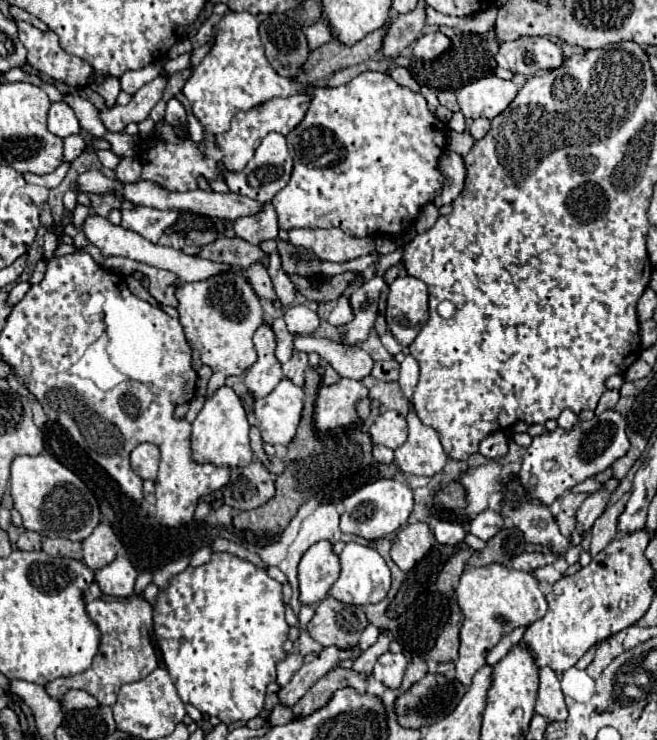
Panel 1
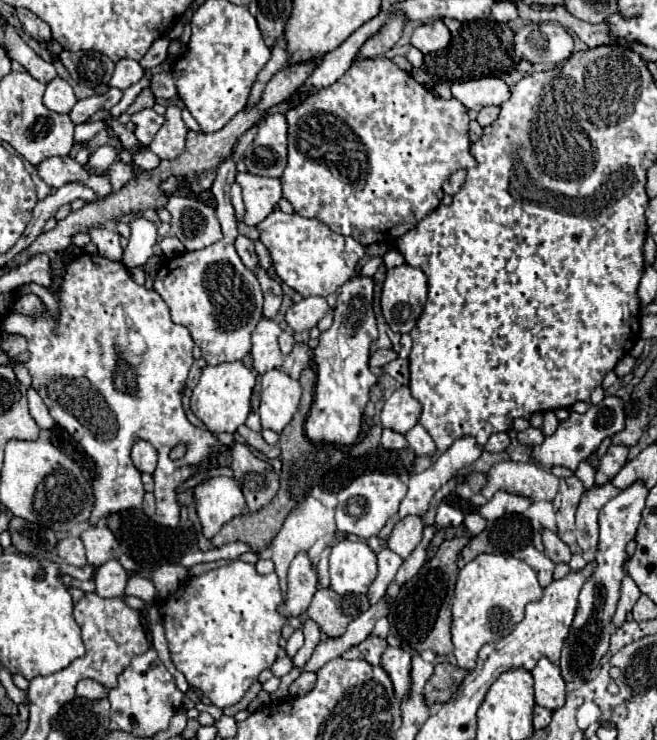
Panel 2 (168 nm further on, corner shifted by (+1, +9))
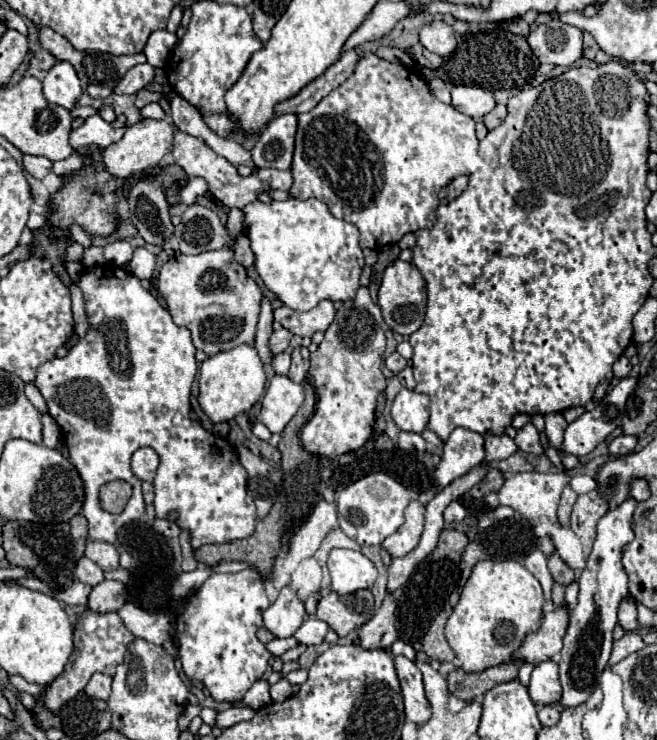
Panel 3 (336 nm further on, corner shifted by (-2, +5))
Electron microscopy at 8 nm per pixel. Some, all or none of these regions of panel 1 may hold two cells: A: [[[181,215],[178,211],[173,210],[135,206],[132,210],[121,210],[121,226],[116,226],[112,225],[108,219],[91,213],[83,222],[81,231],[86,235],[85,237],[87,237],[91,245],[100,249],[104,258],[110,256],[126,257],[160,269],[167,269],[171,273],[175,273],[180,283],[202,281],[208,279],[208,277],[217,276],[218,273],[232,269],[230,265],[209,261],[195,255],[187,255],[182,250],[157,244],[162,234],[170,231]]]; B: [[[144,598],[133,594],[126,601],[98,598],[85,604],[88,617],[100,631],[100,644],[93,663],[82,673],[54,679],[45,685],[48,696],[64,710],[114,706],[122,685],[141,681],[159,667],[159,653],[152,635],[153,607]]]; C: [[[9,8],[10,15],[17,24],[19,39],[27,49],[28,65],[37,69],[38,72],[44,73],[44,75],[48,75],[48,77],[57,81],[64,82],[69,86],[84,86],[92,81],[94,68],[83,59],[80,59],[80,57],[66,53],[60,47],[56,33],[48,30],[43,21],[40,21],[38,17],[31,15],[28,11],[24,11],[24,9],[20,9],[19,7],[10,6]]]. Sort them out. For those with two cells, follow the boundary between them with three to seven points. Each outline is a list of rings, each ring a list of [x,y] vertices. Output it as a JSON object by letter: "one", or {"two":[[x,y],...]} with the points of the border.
{"A":{"two":[[120,226],[133,230],[156,244]]},"B":{"two":[[61,703],[62,697],[69,690],[83,689],[87,690],[99,705]]},"C":{"two":[[15,21],[23,20],[42,30],[47,30]]}}

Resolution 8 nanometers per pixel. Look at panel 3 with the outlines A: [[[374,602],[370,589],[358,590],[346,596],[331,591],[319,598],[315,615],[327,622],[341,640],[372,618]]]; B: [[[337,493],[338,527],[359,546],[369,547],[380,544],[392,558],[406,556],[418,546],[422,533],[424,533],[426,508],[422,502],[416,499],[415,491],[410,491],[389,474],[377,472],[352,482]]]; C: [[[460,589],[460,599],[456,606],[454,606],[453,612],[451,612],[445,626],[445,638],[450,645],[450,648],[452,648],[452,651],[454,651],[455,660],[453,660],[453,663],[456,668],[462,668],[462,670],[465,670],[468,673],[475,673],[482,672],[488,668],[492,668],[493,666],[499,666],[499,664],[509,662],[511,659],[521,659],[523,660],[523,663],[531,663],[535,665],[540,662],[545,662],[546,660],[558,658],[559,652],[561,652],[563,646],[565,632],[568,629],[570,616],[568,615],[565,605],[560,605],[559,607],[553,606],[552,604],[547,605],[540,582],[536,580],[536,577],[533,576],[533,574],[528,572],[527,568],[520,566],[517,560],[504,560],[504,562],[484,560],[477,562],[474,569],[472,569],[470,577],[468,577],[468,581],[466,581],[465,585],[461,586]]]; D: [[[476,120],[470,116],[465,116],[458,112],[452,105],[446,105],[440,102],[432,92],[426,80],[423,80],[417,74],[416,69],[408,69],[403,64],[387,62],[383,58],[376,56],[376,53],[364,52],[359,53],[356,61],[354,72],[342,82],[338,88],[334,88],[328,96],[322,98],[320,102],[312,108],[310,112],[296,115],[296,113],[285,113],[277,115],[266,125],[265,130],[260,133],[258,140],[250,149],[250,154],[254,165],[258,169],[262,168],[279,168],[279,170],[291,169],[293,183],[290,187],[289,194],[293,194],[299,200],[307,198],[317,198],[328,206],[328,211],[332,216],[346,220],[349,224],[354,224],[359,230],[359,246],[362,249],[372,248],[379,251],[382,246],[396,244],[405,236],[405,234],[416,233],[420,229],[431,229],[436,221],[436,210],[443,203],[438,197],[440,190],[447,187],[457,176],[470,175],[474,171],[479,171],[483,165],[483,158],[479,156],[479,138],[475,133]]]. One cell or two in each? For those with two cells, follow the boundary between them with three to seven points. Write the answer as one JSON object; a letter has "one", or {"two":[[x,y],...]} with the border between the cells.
{"A":"one","B":{"two":[[415,498],[407,504],[402,523],[381,544]]},"C":{"two":[[547,605],[542,610],[539,627],[523,640],[519,648],[512,655],[513,658]]},"D":{"two":[[298,115],[294,142],[291,168]]}}

